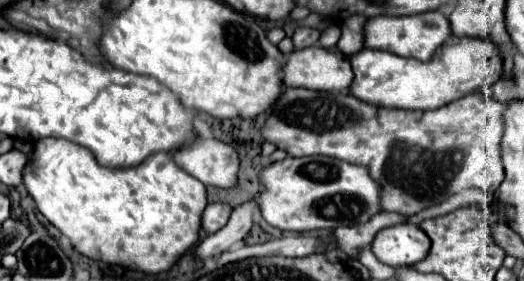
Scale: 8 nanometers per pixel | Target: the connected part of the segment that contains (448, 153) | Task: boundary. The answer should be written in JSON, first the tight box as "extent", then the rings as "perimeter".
{"extent":[260,87,504,215],"perimeter":[[[286,87],[282,91],[282,95],[270,107],[270,115],[266,117],[260,133],[262,133],[264,141],[274,143],[278,149],[284,149],[292,157],[328,155],[328,157],[334,157],[334,159],[342,159],[342,161],[366,167],[370,177],[380,185],[380,207],[382,207],[382,211],[394,211],[394,213],[400,213],[400,215],[414,215],[414,213],[418,213],[418,211],[422,211],[426,207],[440,205],[448,197],[452,197],[452,195],[456,195],[456,193],[460,193],[464,189],[470,189],[470,187],[478,187],[478,189],[488,191],[488,193],[494,193],[500,187],[500,183],[504,181],[504,167],[502,167],[502,159],[500,159],[500,135],[502,135],[502,125],[504,125],[502,109],[504,109],[502,103],[496,103],[488,93],[482,93],[482,91],[480,93],[470,93],[466,97],[460,97],[458,101],[452,101],[452,103],[440,107],[440,109],[434,109],[434,111],[404,111],[404,109],[372,107],[372,105],[366,105],[364,101],[358,101],[356,97],[352,97],[352,95],[344,93],[344,91],[308,91],[308,89]]]}

